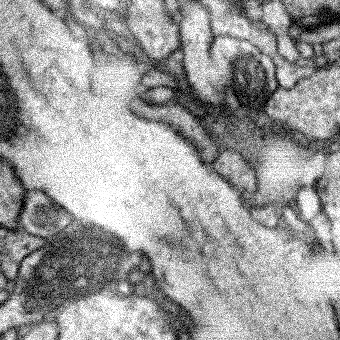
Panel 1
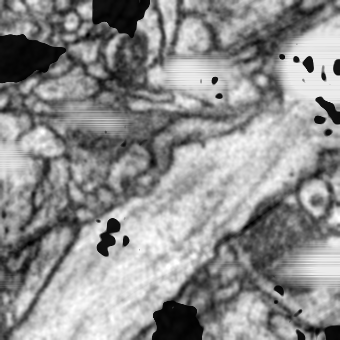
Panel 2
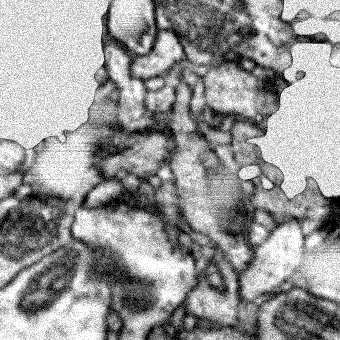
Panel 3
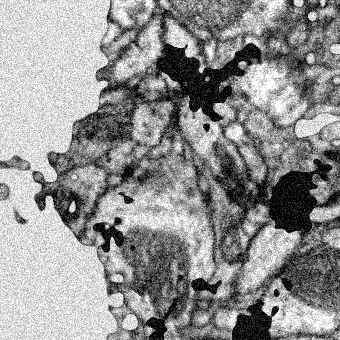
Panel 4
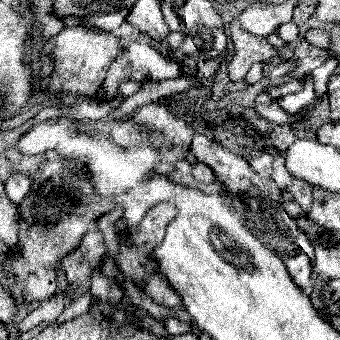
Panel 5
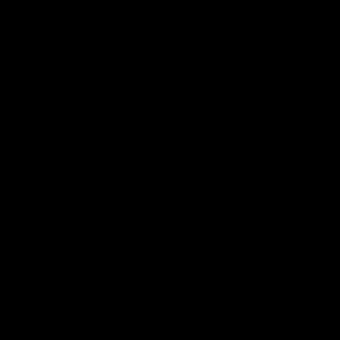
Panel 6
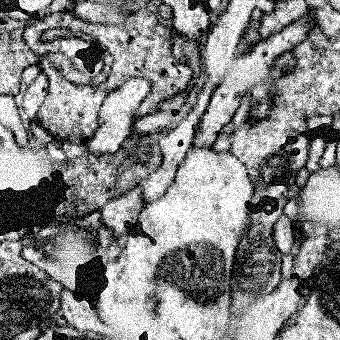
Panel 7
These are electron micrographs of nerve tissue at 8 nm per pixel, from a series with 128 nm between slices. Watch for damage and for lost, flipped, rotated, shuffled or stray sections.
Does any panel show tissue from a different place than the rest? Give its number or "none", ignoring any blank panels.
none

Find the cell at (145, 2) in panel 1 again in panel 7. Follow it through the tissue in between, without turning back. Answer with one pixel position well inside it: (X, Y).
(116, 119)

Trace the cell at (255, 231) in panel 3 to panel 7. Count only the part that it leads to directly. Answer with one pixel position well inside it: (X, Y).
(283, 231)

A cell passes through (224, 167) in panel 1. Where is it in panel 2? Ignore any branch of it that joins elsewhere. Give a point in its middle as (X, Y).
(136, 161)

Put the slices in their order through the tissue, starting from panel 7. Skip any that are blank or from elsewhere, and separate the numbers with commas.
7, 4, 3, 5, 2, 1

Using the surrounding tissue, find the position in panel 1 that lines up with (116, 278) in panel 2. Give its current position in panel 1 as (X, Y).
(262, 303)

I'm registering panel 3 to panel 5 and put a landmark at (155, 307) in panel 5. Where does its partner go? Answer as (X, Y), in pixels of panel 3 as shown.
(140, 328)

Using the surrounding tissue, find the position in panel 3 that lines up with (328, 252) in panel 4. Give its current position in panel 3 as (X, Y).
(312, 286)

